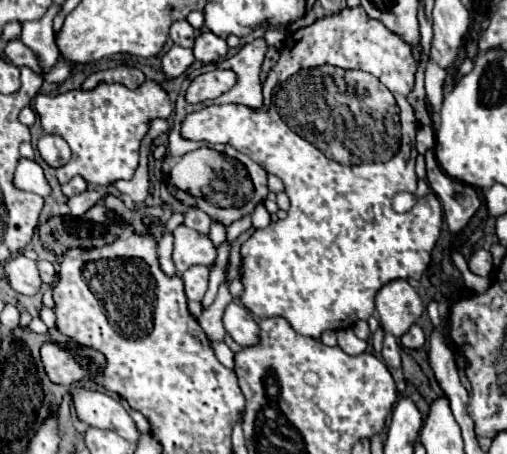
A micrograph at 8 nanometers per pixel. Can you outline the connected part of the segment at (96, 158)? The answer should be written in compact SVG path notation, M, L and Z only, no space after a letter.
M146 81L138 89L100 83L92 91L68 91L60 95L38 95L36 113L44 133L60 135L72 149L68 165L56 169L60 183L68 183L74 175L82 175L92 185L112 185L118 179L130 179L138 165L138 149L148 121L170 117L172 105L158 83Z

